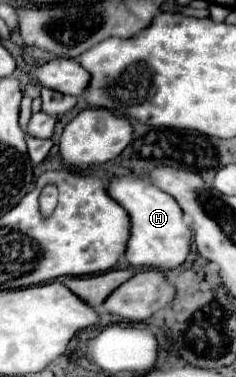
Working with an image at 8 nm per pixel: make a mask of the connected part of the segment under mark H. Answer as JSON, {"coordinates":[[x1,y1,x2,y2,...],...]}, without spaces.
{"coordinates":[[120,175,108,179,106,185,108,195,120,203,126,213,130,215,130,239,126,243,124,257,132,267,154,267,154,269,174,269,180,263,184,263,188,251,190,251,190,227,182,221,182,209,178,203,160,191,150,181,138,177,138,175]]}

